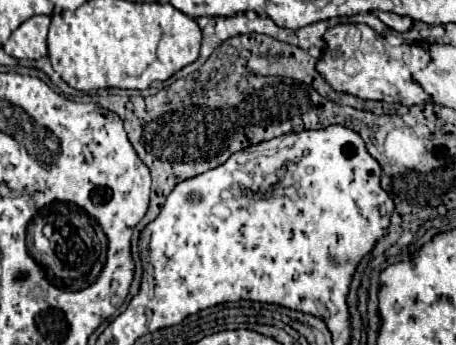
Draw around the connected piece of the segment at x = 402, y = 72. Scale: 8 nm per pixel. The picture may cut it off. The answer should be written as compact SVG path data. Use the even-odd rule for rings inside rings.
M337 24L335 28L329 28L323 36L325 50L321 58L317 60L317 72L325 78L325 82L337 90L345 92L363 100L385 100L389 104L423 104L429 100L429 96L411 80L411 74L423 68L427 64L427 52L419 46L391 46L381 34L377 34L367 24ZM355 62L355 72L347 72L347 64Z

